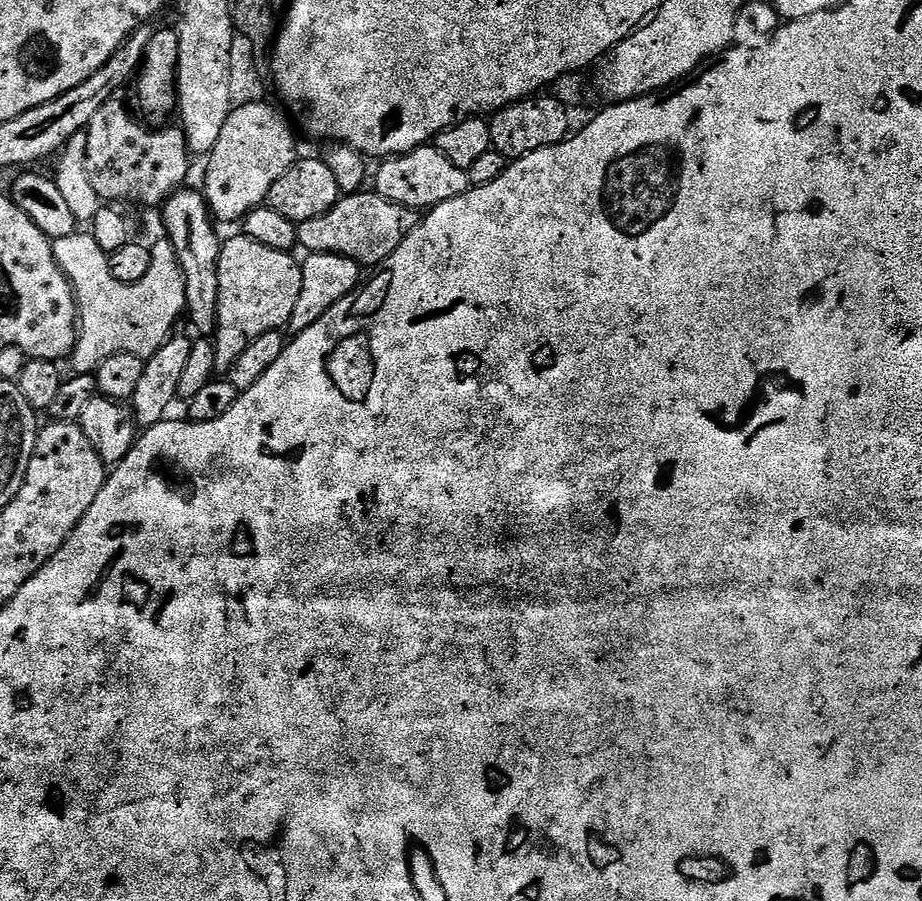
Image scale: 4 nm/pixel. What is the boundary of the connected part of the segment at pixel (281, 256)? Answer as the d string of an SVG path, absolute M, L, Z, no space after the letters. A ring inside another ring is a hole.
M237 234L223 241L218 258L218 322L216 324L216 370L226 374L234 366L234 362L246 350L254 338L262 338L267 332L278 332L288 328L290 314L294 314L294 306L298 302L298 294L302 294L301 261L295 260L292 252L274 250L270 246L262 246L262 242L254 242L249 236Z

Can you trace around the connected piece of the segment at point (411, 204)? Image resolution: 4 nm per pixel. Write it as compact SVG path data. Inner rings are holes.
M431 143L423 144L413 152L404 152L401 156L381 159L379 164L380 169L374 172L376 193L390 202L413 210L431 210L442 202L450 202L450 198L458 198L470 187L467 171L454 166L454 162L450 162L450 158L446 158L446 154L442 154L442 150Z

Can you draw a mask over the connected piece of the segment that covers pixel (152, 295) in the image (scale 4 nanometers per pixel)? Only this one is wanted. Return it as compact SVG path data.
M77 234L70 238L62 238L53 243L52 249L56 260L60 263L60 269L64 271L72 290L76 293L76 306L78 309L78 335L76 347L70 353L72 360L71 371L76 374L92 374L100 367L106 358L110 358L115 352L134 354L141 358L153 356L169 336L173 335L176 319L185 315L188 303L186 302L186 282L184 271L178 260L178 254L171 241L167 238L160 238L157 244L151 245L152 265L137 284L123 284L114 278L114 274L108 265L109 253L103 252L98 246L96 239L91 234Z

